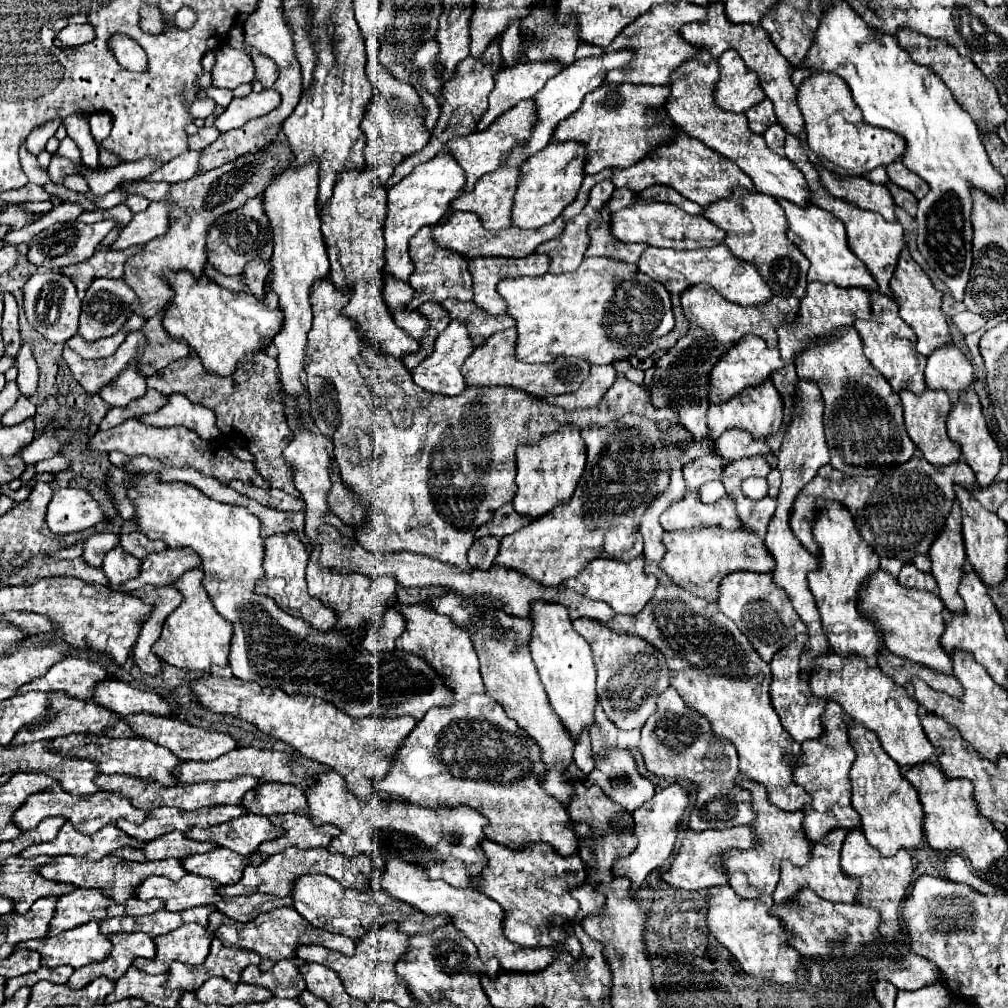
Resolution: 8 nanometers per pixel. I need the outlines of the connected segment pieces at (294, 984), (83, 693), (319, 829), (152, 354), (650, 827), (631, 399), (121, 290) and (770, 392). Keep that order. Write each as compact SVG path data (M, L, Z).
M299 958L279 960L271 970L261 972L257 966L247 966L241 972L243 984L263 986L273 992L275 998L297 998L305 990L305 980L299 974L299 966L303 962Z
M65 658L53 664L45 676L37 678L33 684L21 686L17 694L25 692L55 692L61 690L71 698L87 700L93 696L93 686L107 678L105 668L95 658Z
M273 814L269 816L269 820L283 828L283 836L273 840L273 842L265 842L259 846L257 854L275 854L281 852L287 846L295 846L299 850L305 848L319 848L319 846L327 846L331 842L331 838L335 838L337 834L341 834L341 830L337 830L335 826L323 824L323 826L313 826L313 822L309 822L307 816L299 816L299 814Z
M161 314L151 316L143 324L141 332L147 338L147 346L135 358L135 364L139 366L143 376L151 376L155 372L159 372L161 368L165 368L167 364L171 364L171 362L175 362L179 358L185 358L191 352L189 346L183 340L179 342L177 338L171 338L165 332L165 328L161 324Z
M669 784L667 788L659 790L645 806L641 806L641 810L633 812L635 836L639 838L639 844L627 858L617 858L611 868L613 876L617 876L617 878L625 876L631 880L631 894L635 894L635 890L649 876L649 872L661 868L661 864L671 856L673 846L675 846L675 838L677 838L677 826L679 826L679 820L685 812L687 804L689 804L687 790L679 784Z
M625 378L615 380L615 384L603 396L601 406L595 406L591 410L591 418L587 418L587 424L591 422L591 426L607 426L625 414L639 414L643 418L649 418L651 422L669 422L671 426L679 424L677 412L673 412L671 408L655 410L647 392Z
M97 278L83 298L79 334L87 342L117 334L131 316L131 302L133 290L129 290L123 280Z
M763 382L761 386L753 386L749 390L743 390L741 394L733 396L729 402L711 404L709 412L707 412L707 426L709 426L709 436L707 438L713 444L729 428L739 428L739 430L745 430L753 436L765 438L769 434L775 434L779 430L781 422L783 422L781 396L777 394L777 390L773 390L771 382Z

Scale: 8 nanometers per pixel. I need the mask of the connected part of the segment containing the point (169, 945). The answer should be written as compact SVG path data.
M183 924L181 928L161 934L153 938L157 946L157 954L151 960L137 958L133 966L147 974L163 974L169 970L171 962L183 962L191 966L199 966L205 962L211 946L211 936L203 926Z

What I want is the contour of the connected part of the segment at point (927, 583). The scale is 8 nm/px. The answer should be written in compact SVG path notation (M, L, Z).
M907 562L901 568L901 572L899 572L897 578L907 588L917 588L917 590L927 590L927 592L935 592L937 590L937 584L933 582L933 576L917 570L915 564L911 564L911 562Z

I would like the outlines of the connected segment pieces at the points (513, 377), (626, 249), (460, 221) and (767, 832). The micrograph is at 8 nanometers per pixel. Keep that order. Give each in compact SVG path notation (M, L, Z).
M509 328L489 338L485 346L479 346L461 366L465 386L509 386L515 390L523 390L535 398L547 398L551 394L567 394L577 390L581 382L589 376L589 366L585 362L555 362L553 366L529 366L517 362L517 358L513 358L513 342L517 342L517 332Z
M599 214L597 220L589 224L587 234L589 234L589 246L585 250L585 258L603 256L603 258L611 258L611 260L617 260L617 262L637 264L637 258L647 248L647 244L625 244L625 242L617 242L609 234L609 224L605 222L605 216L603 214Z
M449 214L445 224L437 224L431 232L437 246L447 248L451 252L457 252L465 258L477 258L477 256L499 256L499 258L523 258L531 254L539 244L555 238L565 226L563 218L557 218L557 222L551 222L549 226L541 226L537 230L517 230L515 226L509 226L505 230L481 230L481 222L477 222L477 214Z
M739 772L737 778L737 786L745 788L751 792L751 806L755 810L755 820L753 820L753 830L757 832L757 836L761 838L757 848L749 848L749 850L725 850L721 856L713 856L709 862L713 866L719 866L725 870L727 878L729 878L729 886L741 894L742 898L753 899L761 894L773 894L777 882L779 882L779 862L781 860L799 860L799 862L807 862L809 854L811 854L811 842L805 838L803 832L803 812L785 812L779 810L777 806L773 806L767 798L767 790L761 790L761 786L757 786L757 782L749 780L745 774Z

